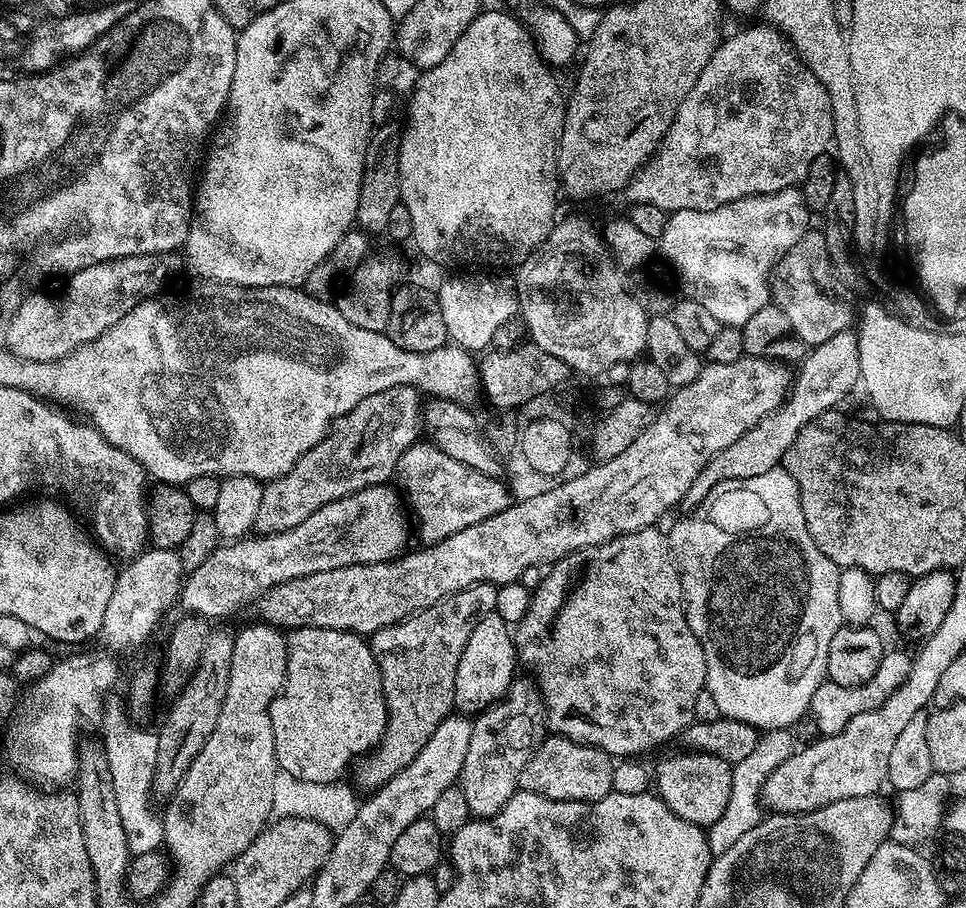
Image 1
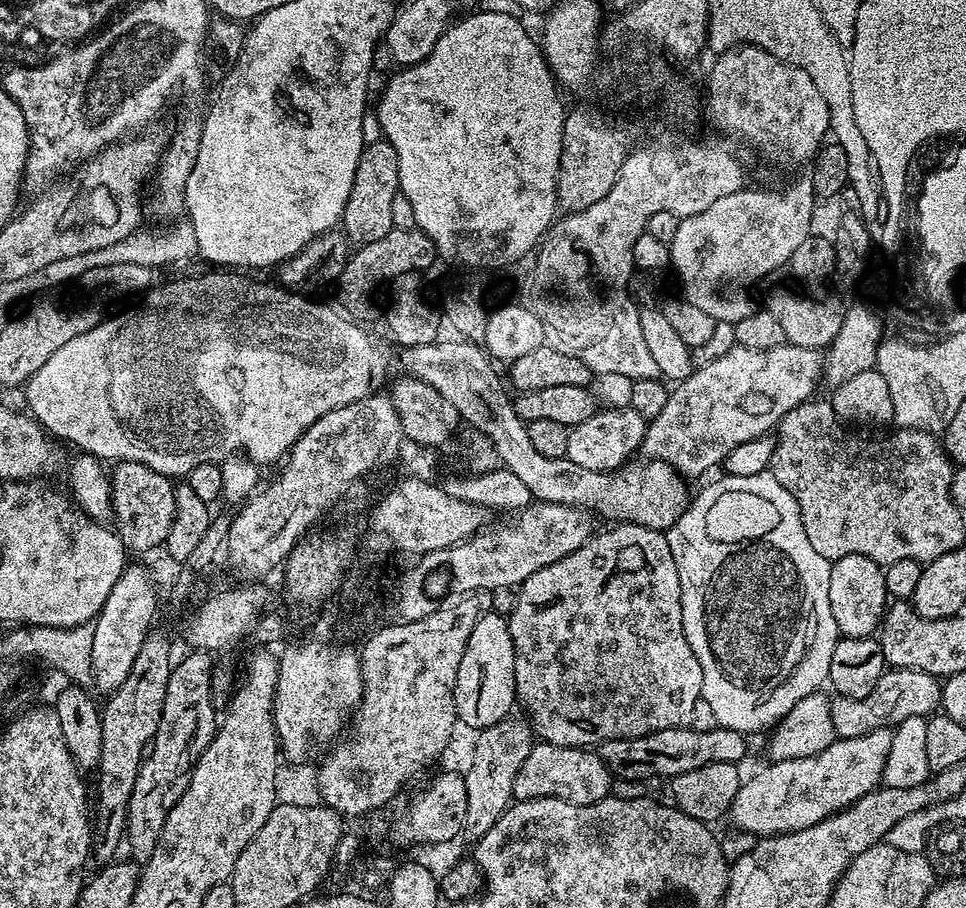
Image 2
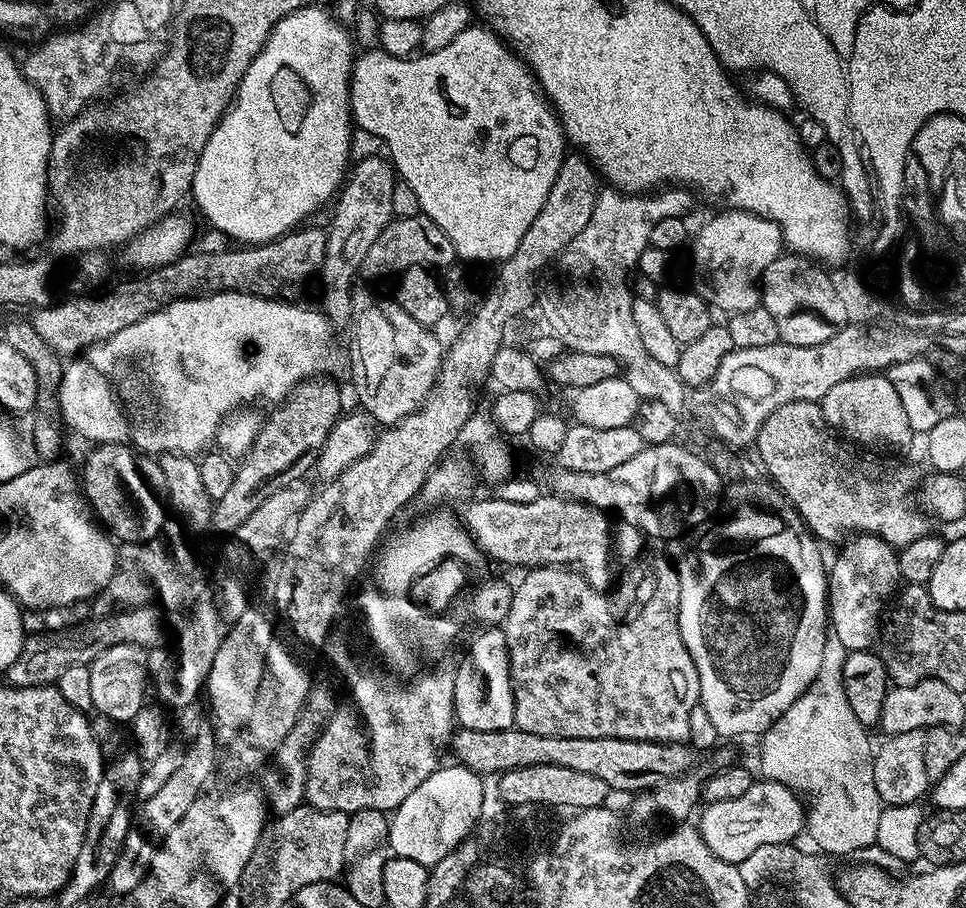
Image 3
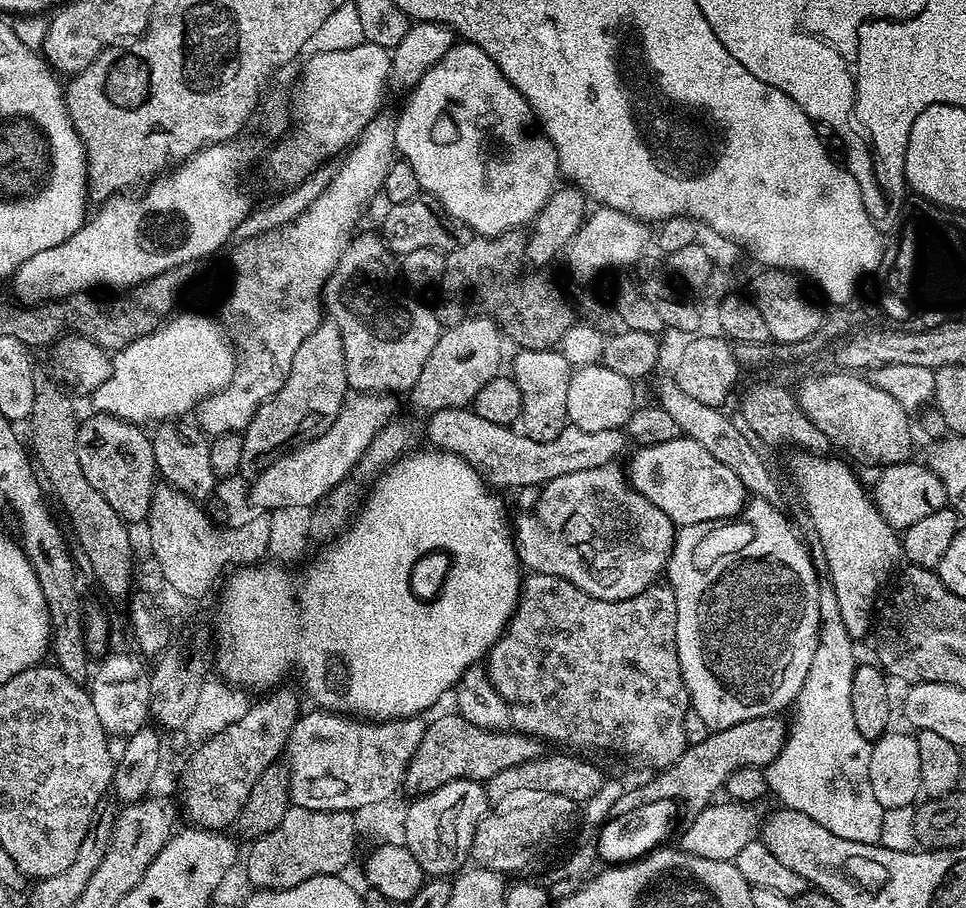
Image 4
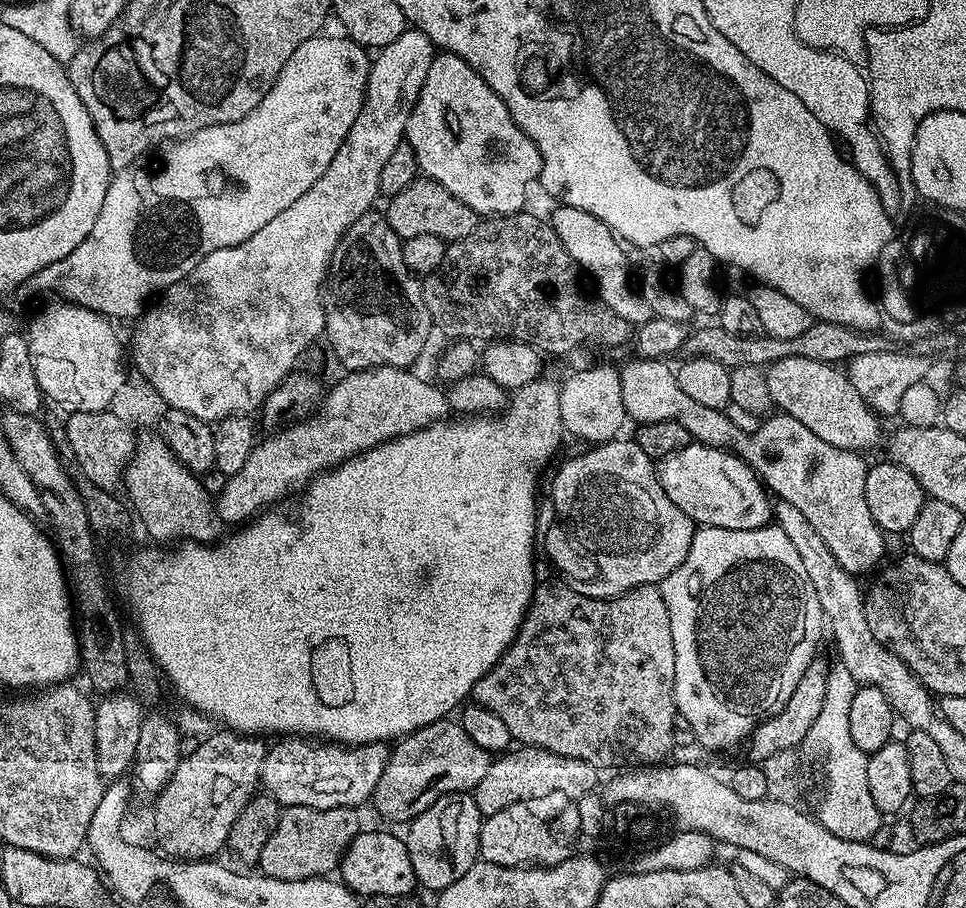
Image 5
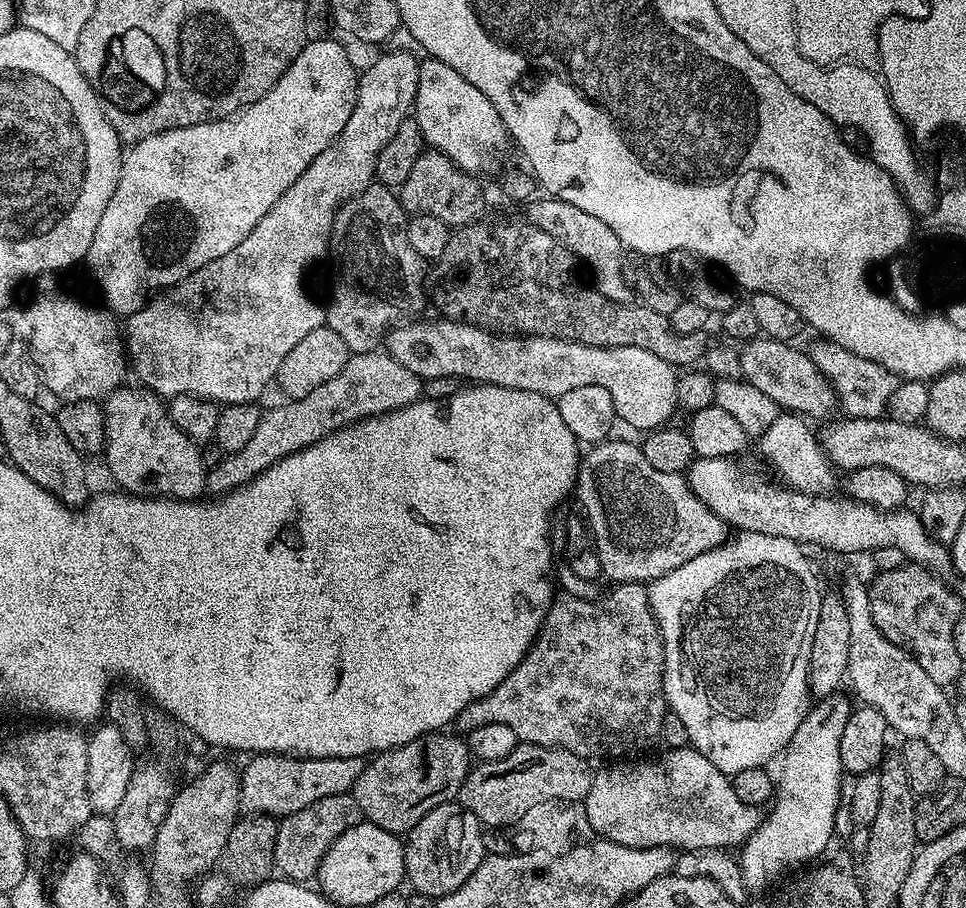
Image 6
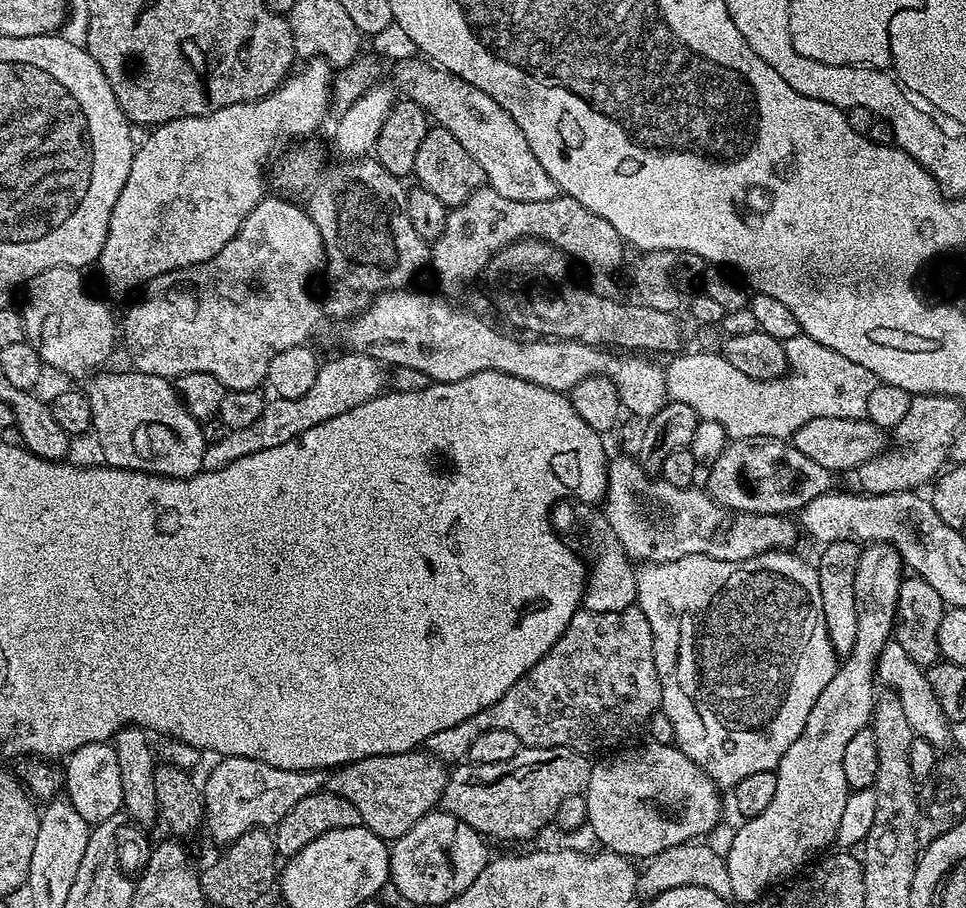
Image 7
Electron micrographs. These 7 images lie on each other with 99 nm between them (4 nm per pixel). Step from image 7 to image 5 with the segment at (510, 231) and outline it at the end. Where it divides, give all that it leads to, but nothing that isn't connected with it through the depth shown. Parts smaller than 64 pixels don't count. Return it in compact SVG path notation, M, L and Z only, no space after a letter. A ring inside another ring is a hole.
M560 204L557 212L550 216L550 223L558 238L566 246L572 261L581 269L592 268L592 276L596 279L594 292L599 299L618 314L618 318L626 318L626 322L639 326L650 322L653 314L646 298L639 287L628 281L628 256L624 253L625 245L621 243L615 232L607 228L594 214L586 214L586 210L578 210L574 206Z

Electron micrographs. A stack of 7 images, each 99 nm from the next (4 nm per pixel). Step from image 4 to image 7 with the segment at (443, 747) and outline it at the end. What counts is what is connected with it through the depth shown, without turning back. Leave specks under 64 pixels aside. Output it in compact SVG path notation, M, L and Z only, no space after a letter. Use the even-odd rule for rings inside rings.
M413 750L389 756L367 756L349 764L342 764L327 777L326 788L327 791L338 794L338 798L346 798L346 802L351 802L358 809L360 823L365 828L378 834L385 842L395 842L439 805L446 790L448 774L449 769L437 756L427 750Z

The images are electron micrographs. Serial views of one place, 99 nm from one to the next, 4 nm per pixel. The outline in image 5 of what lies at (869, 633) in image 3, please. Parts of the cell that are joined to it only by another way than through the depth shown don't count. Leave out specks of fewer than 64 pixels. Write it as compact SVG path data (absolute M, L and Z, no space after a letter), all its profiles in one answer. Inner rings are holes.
M632 358L625 368L619 369L621 378L621 390L622 390L622 403L625 406L625 414L629 421L636 420L637 425L649 424L650 422L666 422L667 420L673 420L678 422L682 426L686 426L686 430L692 435L693 441L698 444L705 444L711 448L722 448L744 460L751 466L753 472L760 477L761 481L770 489L773 497L790 502L790 506L794 506L798 510L802 510L802 515L806 518L806 522L810 522L810 526L814 526L814 530L818 530L818 534L821 535L822 540L826 542L826 546L830 546L830 554L834 554L834 558L838 558L838 566L842 566L842 570L853 574L861 574L860 572L868 572L880 559L884 556L884 539L886 539L885 533L881 531L879 525L876 524L874 515L870 514L870 509L866 504L866 476L870 467L869 461L864 461L865 458L859 451L852 451L850 449L839 449L838 446L832 446L826 442L825 439L818 438L817 434L807 426L802 426L798 419L792 418L785 414L772 414L767 417L763 422L757 426L753 432L743 432L734 421L727 415L727 411L719 408L711 408L710 406L702 406L698 402L694 402L694 398L690 398L690 394L685 394L682 390L682 386L678 386L678 378L676 377L673 365L665 362L664 360L642 360L639 358Z

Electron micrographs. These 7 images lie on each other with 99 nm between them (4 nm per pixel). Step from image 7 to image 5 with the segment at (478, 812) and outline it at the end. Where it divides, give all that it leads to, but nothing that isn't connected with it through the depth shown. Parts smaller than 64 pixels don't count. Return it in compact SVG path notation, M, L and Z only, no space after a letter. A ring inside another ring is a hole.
M520 746L493 759L490 770L486 770L482 782L478 782L474 795L481 817L485 818L505 810L511 803L542 798L554 791L573 798L595 793L598 788L596 776L598 776L597 768L578 758L554 754L545 748Z

